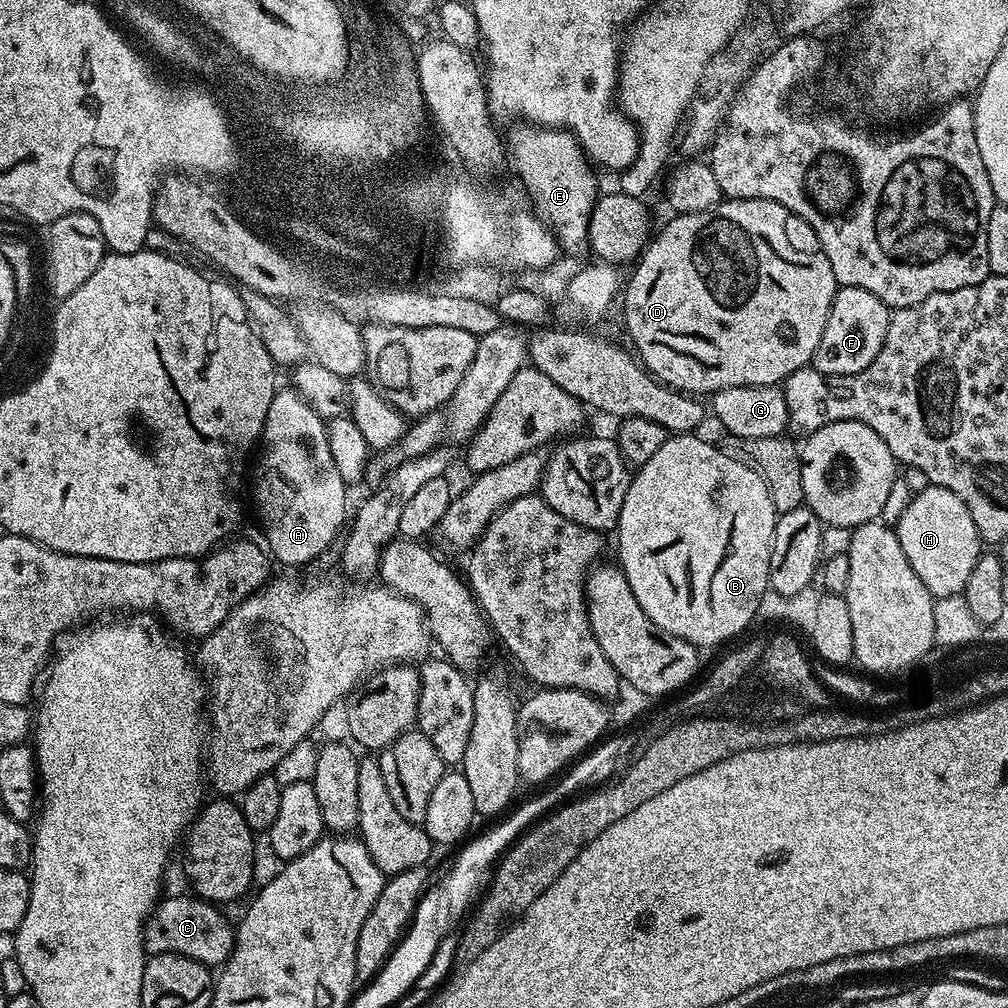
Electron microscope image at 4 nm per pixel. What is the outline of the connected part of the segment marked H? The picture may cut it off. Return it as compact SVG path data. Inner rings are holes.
M935 486L915 493L902 518L894 527L896 536L902 542L902 554L906 554L906 562L914 566L914 574L922 578L922 586L926 586L933 598L959 596L963 593L966 582L974 570L974 562L978 562L982 554L982 541L978 534L978 526L974 526L974 518L970 518L970 510L966 510L966 502L962 502L958 494L950 494L950 490Z

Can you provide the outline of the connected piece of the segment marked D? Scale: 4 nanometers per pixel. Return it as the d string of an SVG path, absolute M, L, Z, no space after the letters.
M727 198L721 199L719 204L715 204L710 210L702 210L701 212L686 212L676 214L671 217L673 220L661 230L660 233L653 235L645 244L643 252L640 253L635 261L636 269L632 272L632 277L627 277L626 283L622 288L622 300L624 296L624 328L628 331L628 336L632 339L631 347L634 349L635 355L638 357L641 364L648 369L651 376L656 377L661 384L667 384L670 388L675 388L677 392L686 392L689 394L711 394L718 390L724 390L730 386L777 386L783 385L784 379L790 374L794 374L794 370L799 368L809 367L812 363L812 355L818 350L818 342L822 342L822 330L826 330L826 318L830 314L830 306L832 299L836 296L838 287L834 278L834 270L830 266L830 262L826 258L826 254L820 248L820 243L816 240L814 230L802 218L798 218L790 210L786 210L786 206L782 206L778 202L770 202L769 200L730 200Z

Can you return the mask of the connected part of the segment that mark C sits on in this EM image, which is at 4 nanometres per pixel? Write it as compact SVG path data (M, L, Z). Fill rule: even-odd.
M195 894L172 896L161 899L152 910L152 915L144 921L144 951L158 954L182 954L194 958L194 962L209 966L223 965L236 946L236 930L233 921L223 916L217 905L201 900Z

